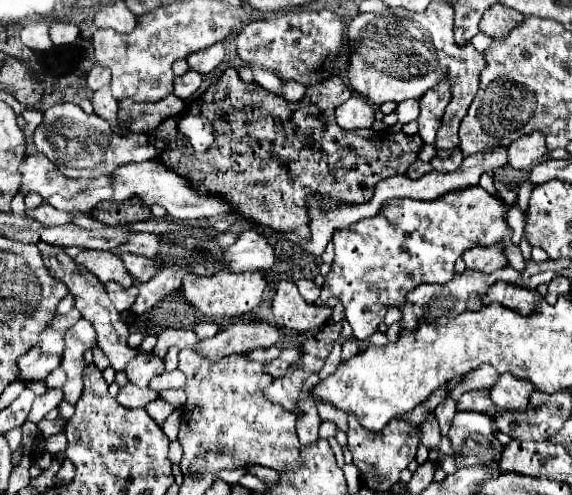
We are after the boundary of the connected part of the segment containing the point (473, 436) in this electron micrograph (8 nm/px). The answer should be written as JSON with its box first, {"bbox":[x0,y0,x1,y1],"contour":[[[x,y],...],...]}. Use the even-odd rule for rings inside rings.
{"bbox":[450,411,502,467],"contour":[[[458,411],[452,427],[450,441],[456,453],[458,467],[490,465],[502,453],[502,445],[492,435],[492,419],[486,413]]]}

